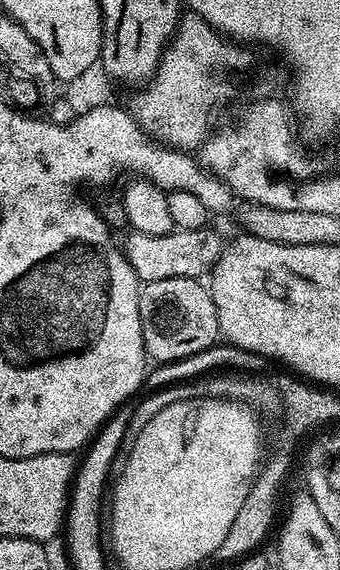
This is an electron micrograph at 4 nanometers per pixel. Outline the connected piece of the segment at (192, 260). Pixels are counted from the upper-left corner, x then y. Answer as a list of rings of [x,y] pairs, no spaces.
[[[213,228],[204,229],[175,229],[173,233],[156,235],[155,233],[126,234],[124,252],[132,271],[136,271],[139,282],[159,281],[173,277],[205,278],[213,270],[214,264],[224,248],[221,241],[212,231]]]

